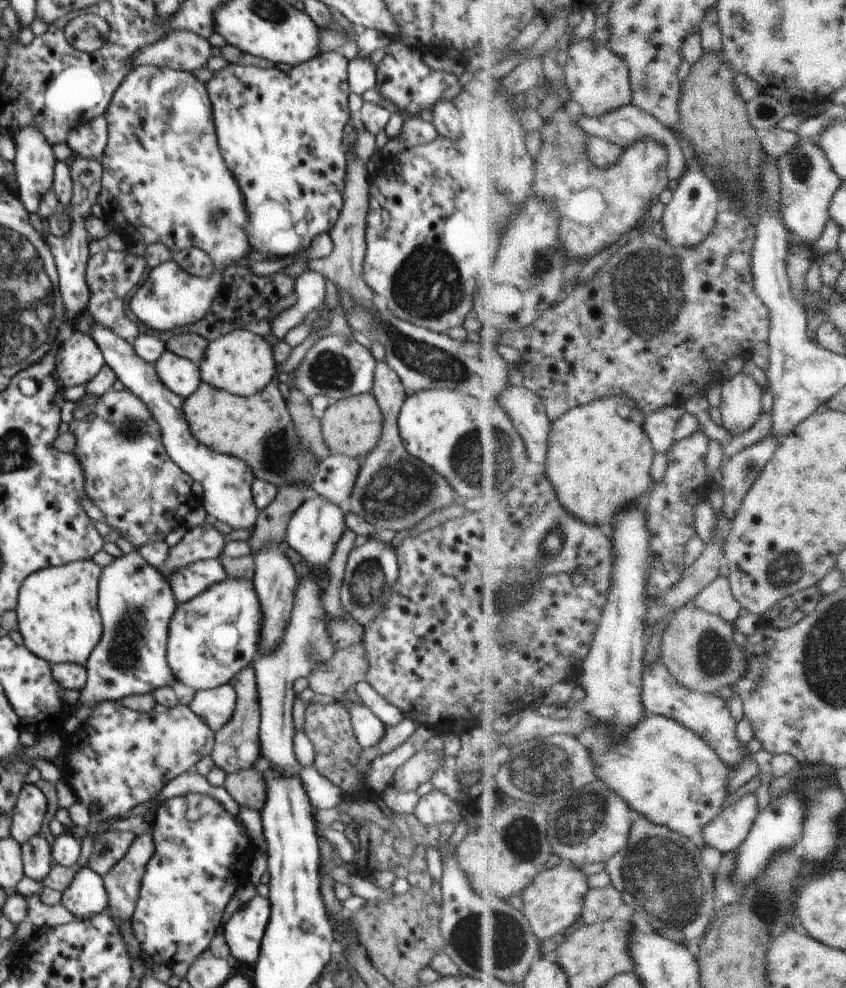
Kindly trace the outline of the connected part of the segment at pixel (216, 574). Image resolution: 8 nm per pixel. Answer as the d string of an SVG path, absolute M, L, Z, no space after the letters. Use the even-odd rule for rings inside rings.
M219 559L198 560L168 576L173 595L178 604L192 600L210 586L226 580L226 571Z

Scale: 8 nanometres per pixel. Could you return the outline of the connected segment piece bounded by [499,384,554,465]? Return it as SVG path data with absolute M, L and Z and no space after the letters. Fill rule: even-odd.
M511 384L499 400L526 440L530 460L546 465L554 422L550 420L545 400L525 384Z

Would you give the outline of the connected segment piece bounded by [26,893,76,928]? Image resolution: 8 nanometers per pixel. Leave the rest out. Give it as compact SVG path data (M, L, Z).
M40 893L26 897L26 900L28 902L27 920L35 924L37 928L45 926L54 928L76 919L76 916L68 908L64 908L61 902L52 906L42 903Z

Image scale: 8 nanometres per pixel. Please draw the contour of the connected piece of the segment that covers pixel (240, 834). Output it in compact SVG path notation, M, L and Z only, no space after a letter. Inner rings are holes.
M208 794L174 796L162 802L153 815L155 818L150 824L150 832L154 841L154 854L142 877L140 894L131 918L132 930L140 942L145 959L151 965L165 964L172 967L176 962L191 964L208 950L234 892L250 881L248 867L257 848L251 837L246 836L244 824L241 825L214 796Z

